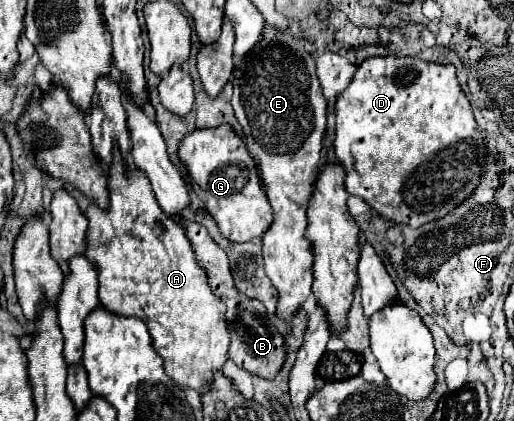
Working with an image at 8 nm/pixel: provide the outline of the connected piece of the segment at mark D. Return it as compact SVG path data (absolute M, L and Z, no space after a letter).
M371 56L361 62L349 88L335 102L334 153L339 144L351 146L353 170L346 175L345 190L363 198L373 210L393 222L419 228L429 220L449 214L457 204L471 196L479 182L485 144L473 118L467 96L463 94L453 64L429 64L419 58Z

